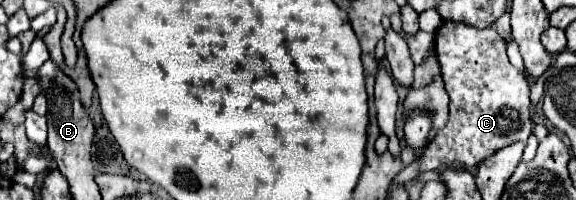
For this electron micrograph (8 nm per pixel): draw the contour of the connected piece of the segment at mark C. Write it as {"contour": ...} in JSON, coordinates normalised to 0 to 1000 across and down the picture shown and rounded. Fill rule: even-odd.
{"contour":[[[771,110],[757,160],[757,250],[764,320],[771,320],[767,390],[780,480],[778,610],[733,780],[684,890],[684,910],[694,920],[764,830],[830,830],[840,790],[854,780],[858,750],[899,700],[913,710],[924,670],[917,410],[885,320],[878,230],[858,140],[826,150],[819,130]],[[819,410],[823,440],[816,430]]]}

